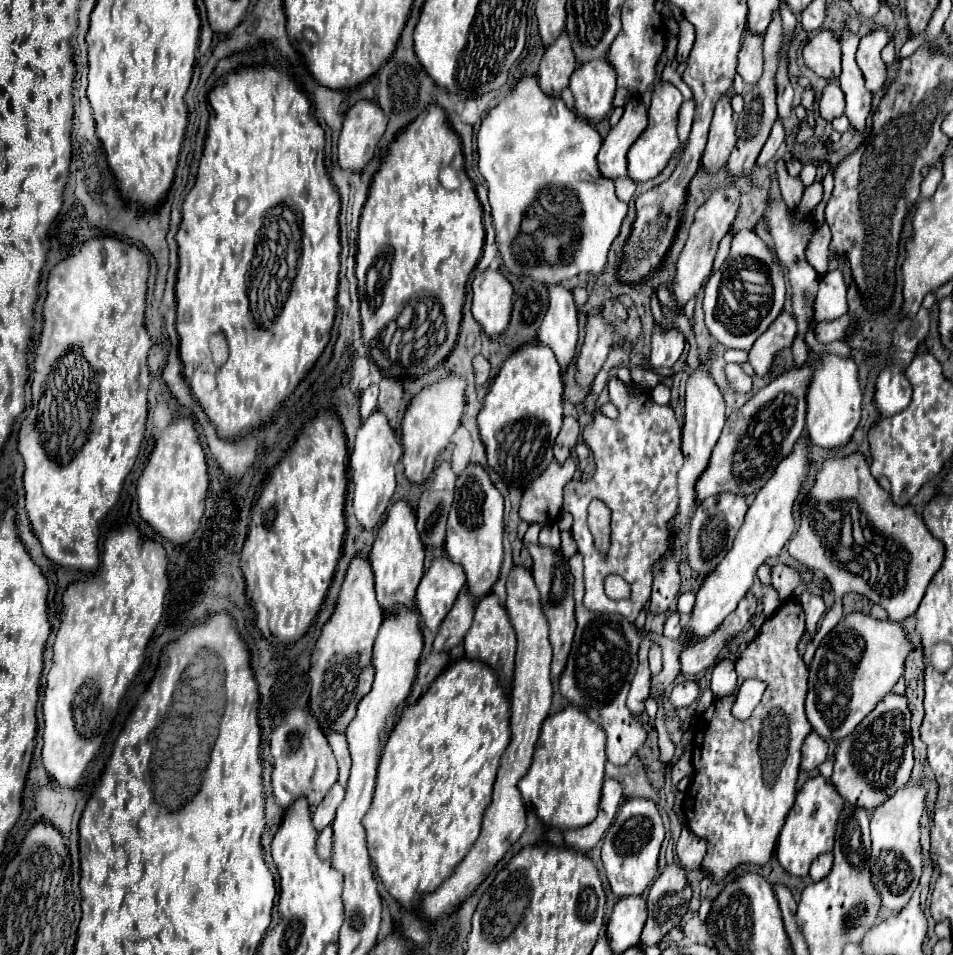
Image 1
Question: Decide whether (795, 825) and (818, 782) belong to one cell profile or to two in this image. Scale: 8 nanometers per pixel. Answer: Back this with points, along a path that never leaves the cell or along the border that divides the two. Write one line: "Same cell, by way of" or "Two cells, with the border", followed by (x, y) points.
Same cell, by way of (797, 821), (807, 803)

